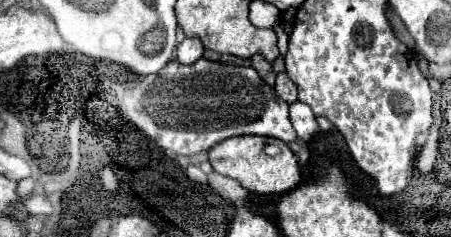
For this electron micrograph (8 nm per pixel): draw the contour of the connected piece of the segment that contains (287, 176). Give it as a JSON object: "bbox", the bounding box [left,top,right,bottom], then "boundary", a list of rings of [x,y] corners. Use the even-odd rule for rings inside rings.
{"bbox":[208,136,300,194],"boundary":[[[236,136],[212,146],[208,158],[214,170],[238,180],[254,194],[286,194],[300,182],[300,166],[296,156],[282,140],[264,136]]]}

